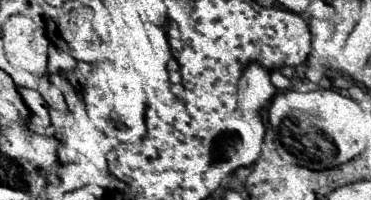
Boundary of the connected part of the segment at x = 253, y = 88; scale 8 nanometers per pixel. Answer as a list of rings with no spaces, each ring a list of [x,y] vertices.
[[[249,61],[243,67],[243,73],[239,77],[239,101],[245,109],[259,109],[263,103],[267,103],[275,95],[275,85],[271,83],[271,71],[265,65],[259,65],[259,61]]]

